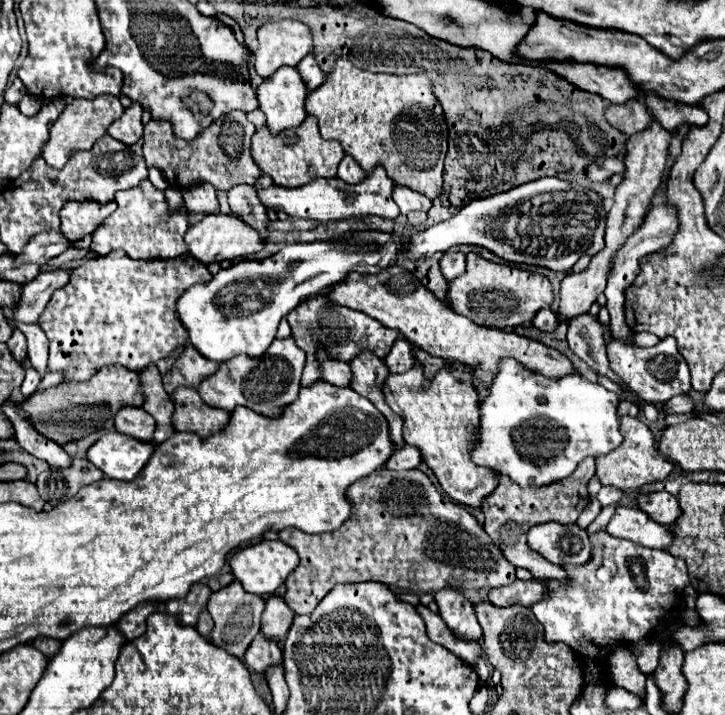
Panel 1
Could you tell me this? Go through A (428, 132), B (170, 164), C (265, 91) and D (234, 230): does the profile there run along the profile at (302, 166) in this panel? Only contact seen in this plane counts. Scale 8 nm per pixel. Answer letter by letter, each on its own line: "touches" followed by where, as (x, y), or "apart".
A: touches (325, 137)
B: touches (252, 156)
C: touches (286, 128)
D: apart

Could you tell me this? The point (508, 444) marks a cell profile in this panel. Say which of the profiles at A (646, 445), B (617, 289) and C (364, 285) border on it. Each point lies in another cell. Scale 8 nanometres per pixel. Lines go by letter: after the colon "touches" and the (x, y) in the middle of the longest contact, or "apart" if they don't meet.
A: touches (620, 442)
B: apart
C: touches (530, 368)

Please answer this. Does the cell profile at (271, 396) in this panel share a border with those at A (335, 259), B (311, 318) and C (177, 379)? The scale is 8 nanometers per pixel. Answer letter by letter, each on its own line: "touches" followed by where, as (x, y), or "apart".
A: touches (247, 355)
B: touches (305, 358)
C: touches (208, 375)

